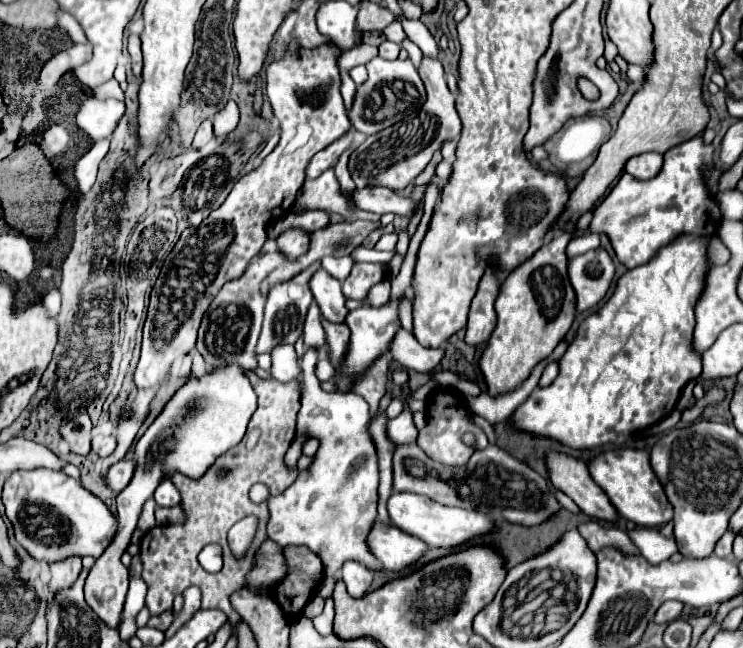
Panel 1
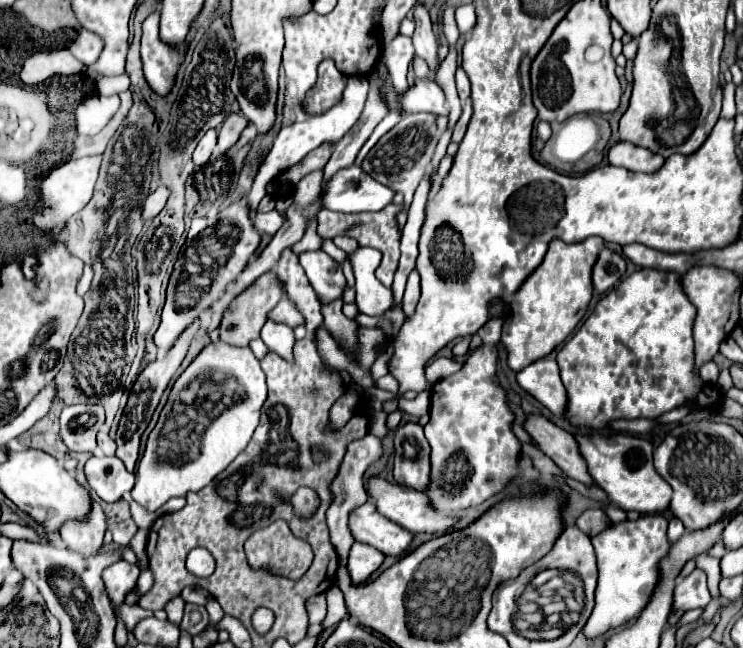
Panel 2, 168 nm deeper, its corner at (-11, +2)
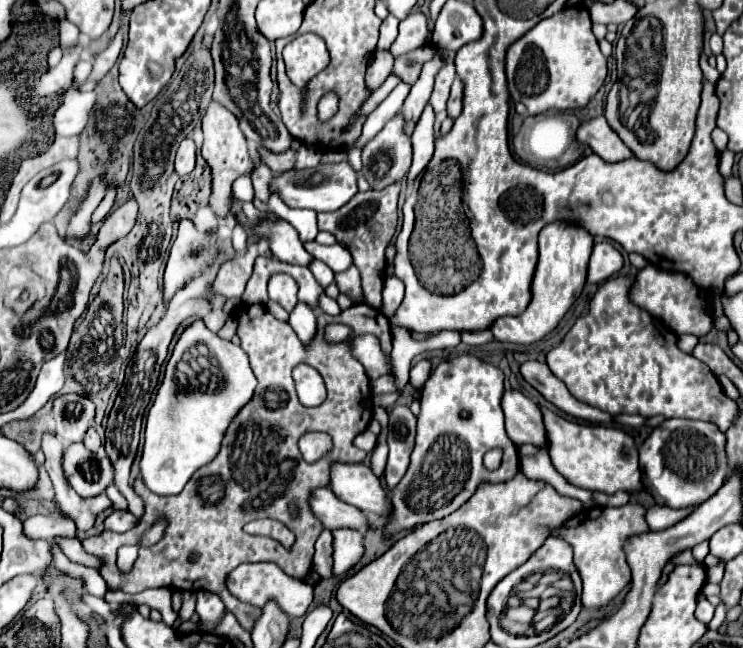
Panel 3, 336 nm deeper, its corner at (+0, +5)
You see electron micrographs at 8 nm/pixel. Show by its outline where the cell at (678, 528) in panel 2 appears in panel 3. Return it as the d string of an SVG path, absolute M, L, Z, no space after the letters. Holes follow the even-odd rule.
M654 504L654 506L650 506L650 508L648 508L648 514L646 514L646 518L648 518L648 526L650 526L650 530L670 528L672 524L680 522L682 518L686 518L692 510L694 510L694 506L674 510L674 508L668 508L668 506Z

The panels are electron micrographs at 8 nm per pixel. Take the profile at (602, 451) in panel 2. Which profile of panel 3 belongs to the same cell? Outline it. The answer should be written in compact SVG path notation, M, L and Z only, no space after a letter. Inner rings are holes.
M540 406L544 428L548 432L548 448L552 466L574 486L586 490L598 490L604 494L614 494L618 490L634 492L642 490L638 448L634 440L620 428L598 426L598 424L578 424L558 416L556 412Z

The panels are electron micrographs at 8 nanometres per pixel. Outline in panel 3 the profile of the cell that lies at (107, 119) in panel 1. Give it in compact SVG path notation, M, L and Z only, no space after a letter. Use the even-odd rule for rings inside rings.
M66 90L62 102L54 112L54 130L58 136L76 136L86 128L86 118L96 104L94 92L76 92Z

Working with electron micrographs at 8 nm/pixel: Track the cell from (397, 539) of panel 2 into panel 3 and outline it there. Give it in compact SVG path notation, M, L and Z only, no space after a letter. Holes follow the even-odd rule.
M316 488L310 494L310 510L312 514L328 528L328 530L336 530L340 526L352 528L352 530L366 530L368 528L368 520L366 514L362 514L360 510L356 510L350 504L344 504L342 500L338 500L330 488Z

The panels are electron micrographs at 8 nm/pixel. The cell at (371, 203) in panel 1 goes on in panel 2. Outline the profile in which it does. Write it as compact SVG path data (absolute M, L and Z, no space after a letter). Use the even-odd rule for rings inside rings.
M351 165L341 169L327 185L323 193L323 207L341 213L379 211L393 203L395 191L377 183L373 177L363 173L361 167Z

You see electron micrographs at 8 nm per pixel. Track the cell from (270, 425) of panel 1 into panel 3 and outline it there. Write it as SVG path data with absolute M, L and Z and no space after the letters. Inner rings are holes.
M240 304L232 314L238 322L236 334L240 336L242 348L250 358L250 366L256 374L258 386L254 390L252 400L244 404L240 408L240 414L236 414L236 418L230 422L224 434L220 454L216 454L216 458L208 462L208 466L196 470L196 474L188 480L184 490L176 496L152 494L144 486L138 474L134 480L134 492L144 500L144 514L138 520L138 524L124 534L104 530L96 536L82 540L82 548L104 562L104 566L100 566L98 572L106 580L108 588L122 590L126 594L138 594L146 588L162 588L162 586L172 586L178 590L204 588L208 592L218 594L224 606L238 618L240 626L246 630L252 630L256 618L260 616L258 614L260 608L236 600L224 586L226 576L242 562L268 560L282 566L286 574L304 578L312 568L314 542L324 530L324 526L320 526L318 518L308 508L310 492L314 491L314 486L316 488L328 486L330 462L334 460L364 462L364 458L368 456L366 452L354 446L354 438L360 432L364 432L368 422L372 420L372 394L368 392L370 388L366 370L360 362L356 362L356 358L348 356L348 348L344 344L324 342L322 336L324 326L330 322L352 326L356 334L378 336L384 354L390 354L392 350L388 318L380 310L370 308L368 304L354 304L348 310L340 312L338 316L318 318L318 332L310 344L302 344L288 322L280 322L274 316L262 318L262 314L270 314L264 304L252 304L252 306ZM306 364L312 364L312 368ZM298 398L304 406L298 402ZM306 406L316 406L316 408L306 408ZM306 432L326 432L333 441L331 452L316 460L314 464L308 464L298 448L298 440ZM290 506L296 506L296 516L290 514ZM158 516L168 518L168 528L164 538L158 544L150 546L148 550L140 550L136 566L132 566L128 574L120 574L116 566L118 548L124 544L136 544L136 538ZM256 518L272 518L272 520L256 520ZM242 526L248 534L242 532ZM282 544L284 546L292 544L292 546L284 548ZM194 554L196 558L192 558Z

